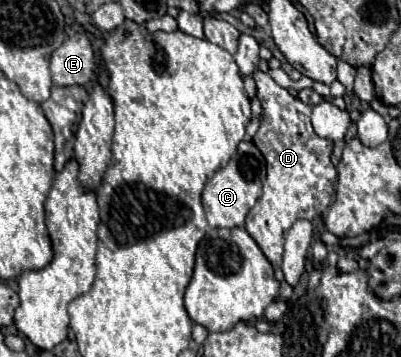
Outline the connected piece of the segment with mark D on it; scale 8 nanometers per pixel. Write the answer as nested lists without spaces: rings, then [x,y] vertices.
[[[256,71],[254,81],[258,87],[256,97],[262,101],[262,125],[254,137],[254,145],[266,159],[268,177],[264,181],[262,197],[246,217],[246,231],[270,259],[272,267],[278,269],[282,265],[284,235],[298,219],[312,221],[328,209],[338,173],[330,161],[334,143],[318,137],[312,129],[312,107],[298,97],[292,97],[268,73]]]

